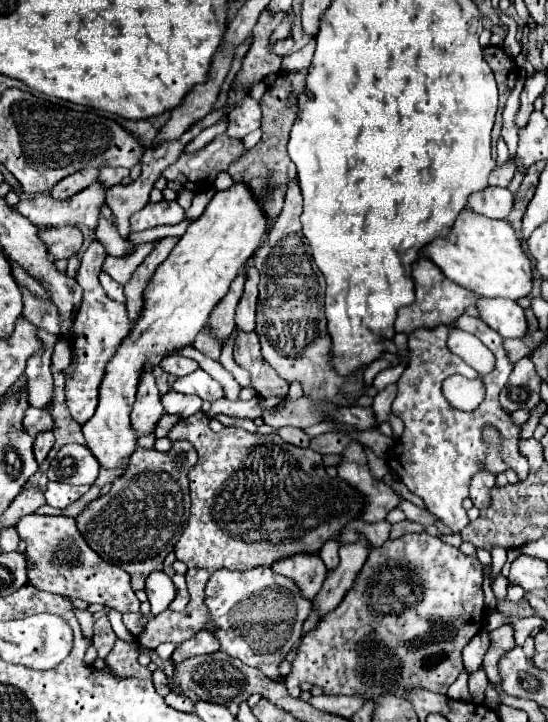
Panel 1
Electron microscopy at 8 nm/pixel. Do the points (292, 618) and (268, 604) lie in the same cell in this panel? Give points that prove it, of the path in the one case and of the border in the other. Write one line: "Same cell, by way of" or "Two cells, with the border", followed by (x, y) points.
Same cell, by way of (279, 613)

